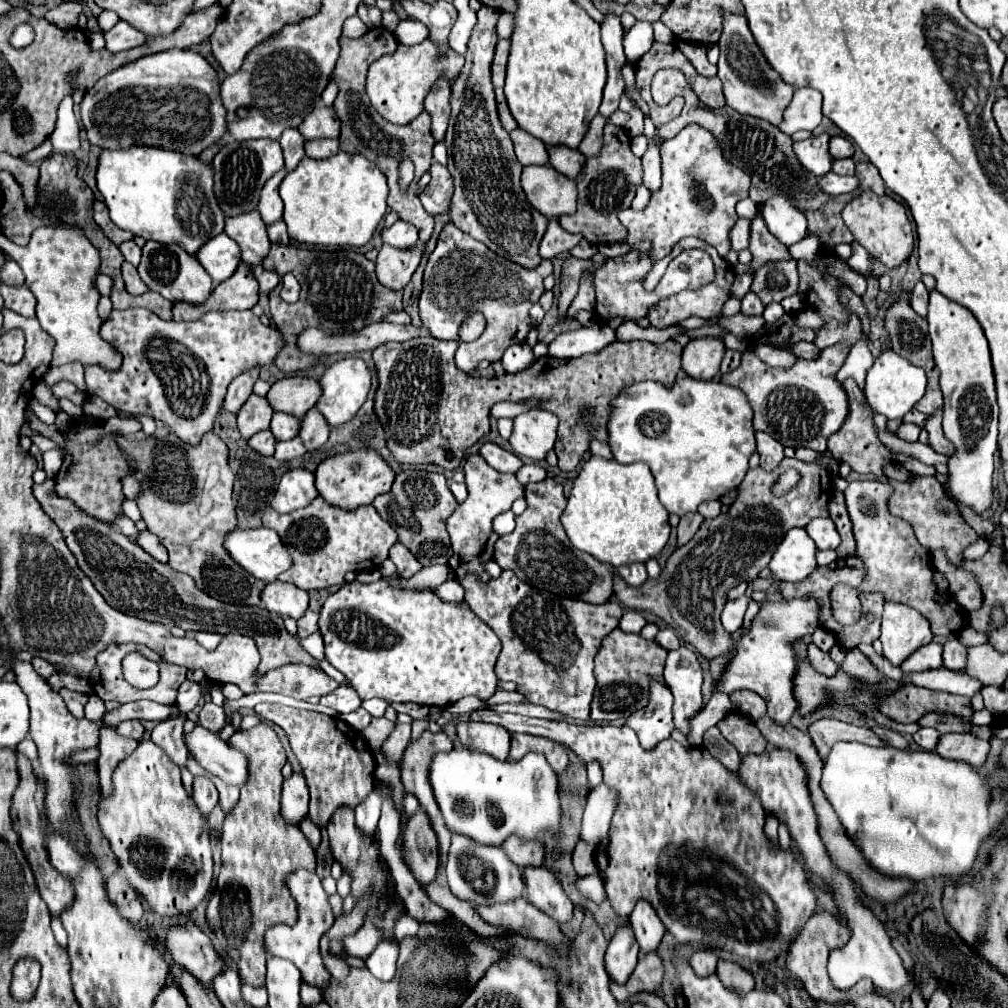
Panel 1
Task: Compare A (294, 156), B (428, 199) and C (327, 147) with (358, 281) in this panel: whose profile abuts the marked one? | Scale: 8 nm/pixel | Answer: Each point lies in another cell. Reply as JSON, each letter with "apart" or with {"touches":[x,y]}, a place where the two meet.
{"A":"apart","B":"apart","C":"apart"}

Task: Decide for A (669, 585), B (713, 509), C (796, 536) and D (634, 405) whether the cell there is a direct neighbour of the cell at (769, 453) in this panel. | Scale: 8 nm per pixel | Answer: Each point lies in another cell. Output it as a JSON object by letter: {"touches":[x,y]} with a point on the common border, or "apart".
{"A":{"touches":[764,469]},"B":"apart","C":"apart","D":{"touches":[755,440]}}

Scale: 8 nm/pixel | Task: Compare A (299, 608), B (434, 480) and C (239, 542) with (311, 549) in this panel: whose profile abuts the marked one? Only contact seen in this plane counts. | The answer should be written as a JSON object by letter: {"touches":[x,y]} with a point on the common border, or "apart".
{"A":{"touches":[293,584]},"B":{"touches":[385,521]},"C":{"touches":[284,546]}}

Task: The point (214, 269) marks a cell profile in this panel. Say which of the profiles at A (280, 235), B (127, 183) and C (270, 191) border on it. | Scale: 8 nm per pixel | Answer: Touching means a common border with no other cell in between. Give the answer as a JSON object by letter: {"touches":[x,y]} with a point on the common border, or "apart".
{"A":"apart","B":{"touches":[208,240]},"C":"apart"}

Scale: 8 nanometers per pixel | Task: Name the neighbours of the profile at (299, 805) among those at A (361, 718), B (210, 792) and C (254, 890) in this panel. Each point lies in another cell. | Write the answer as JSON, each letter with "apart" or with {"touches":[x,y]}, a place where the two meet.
{"A":"apart","B":"apart","C":{"touches":[279,806]}}

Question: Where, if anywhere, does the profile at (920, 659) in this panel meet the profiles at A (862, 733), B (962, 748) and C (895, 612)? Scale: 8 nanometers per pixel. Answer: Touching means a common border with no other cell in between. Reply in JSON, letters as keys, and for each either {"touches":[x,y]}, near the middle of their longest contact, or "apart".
{"A":"apart","B":"apart","C":{"touches":[916,650]}}

